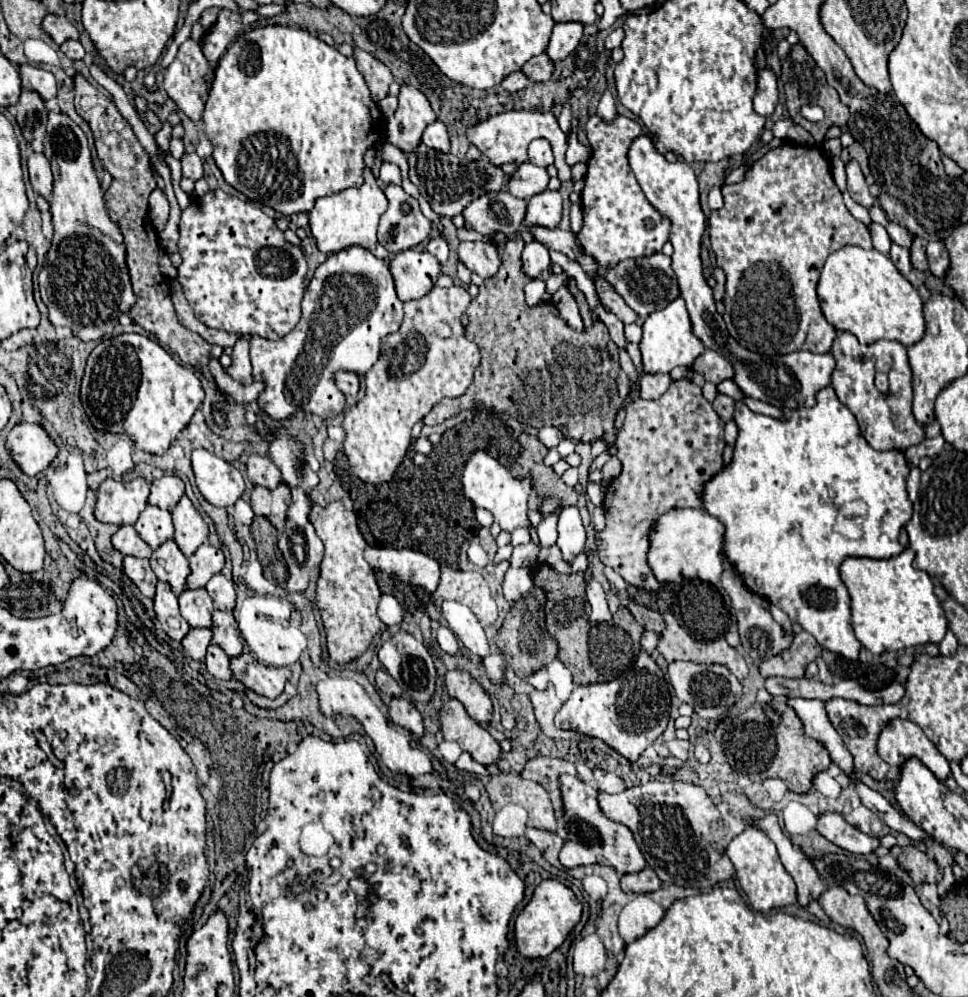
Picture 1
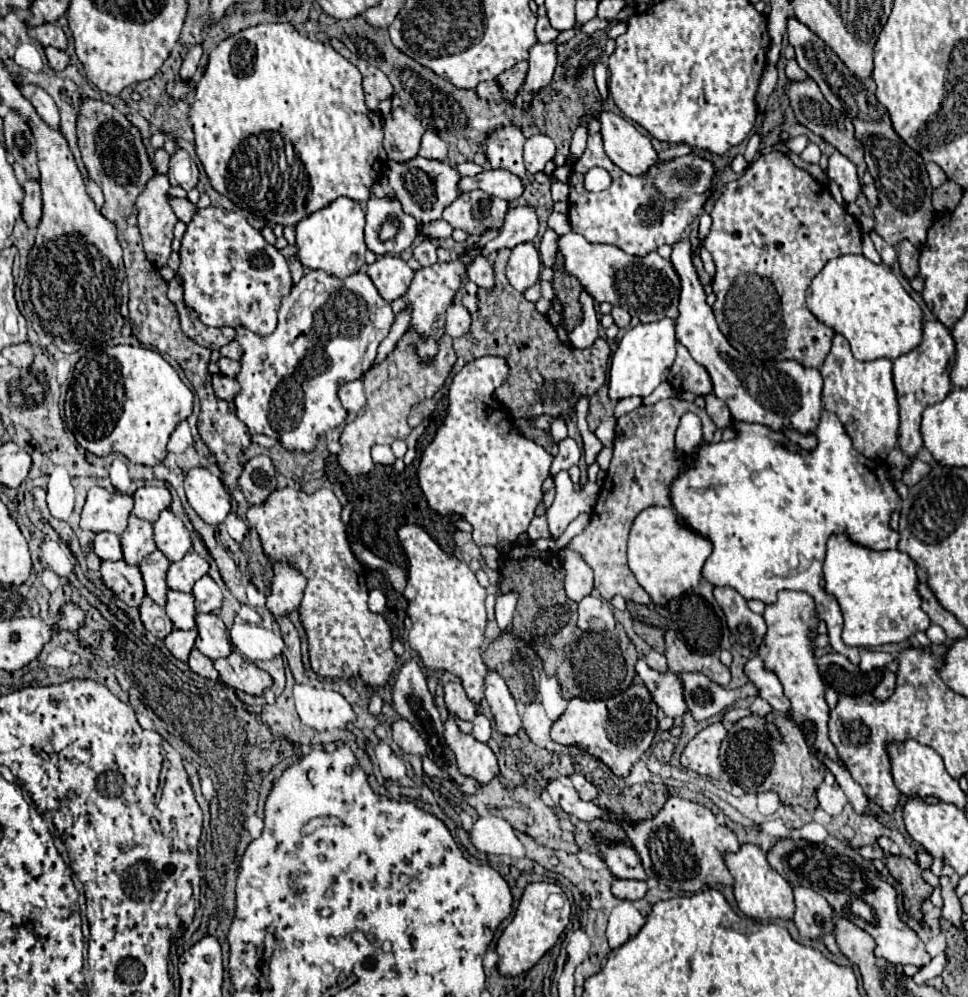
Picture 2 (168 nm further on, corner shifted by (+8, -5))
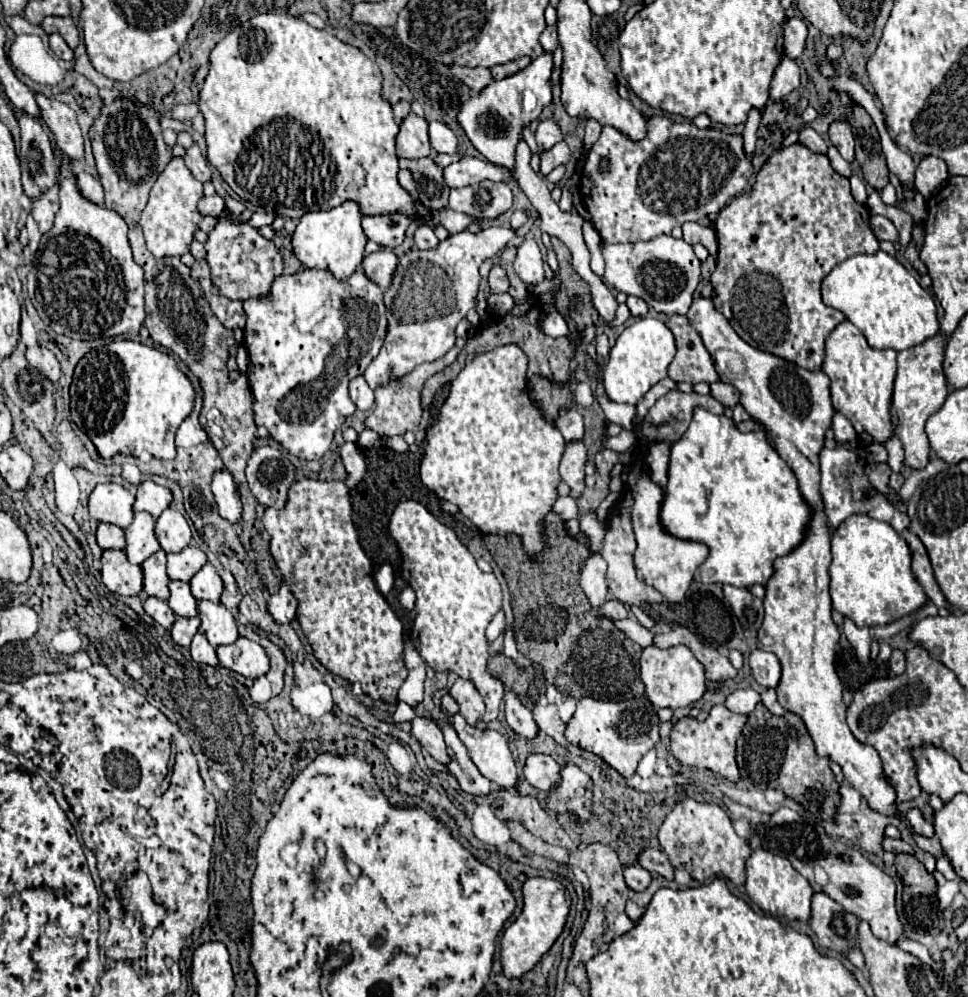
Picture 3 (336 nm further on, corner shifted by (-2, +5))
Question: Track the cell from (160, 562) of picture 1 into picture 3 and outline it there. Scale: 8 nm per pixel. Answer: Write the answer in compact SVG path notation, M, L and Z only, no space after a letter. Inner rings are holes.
M158 550L144 564L144 592L148 596L166 600L168 598L168 574L166 574L166 552Z

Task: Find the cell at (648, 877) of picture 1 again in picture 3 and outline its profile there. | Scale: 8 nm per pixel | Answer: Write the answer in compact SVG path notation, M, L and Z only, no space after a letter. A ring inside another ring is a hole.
M626 866L626 868L624 868L624 880L626 880L626 884L628 884L630 890L642 892L642 890L648 888L652 876L650 876L650 872L644 870L642 866Z

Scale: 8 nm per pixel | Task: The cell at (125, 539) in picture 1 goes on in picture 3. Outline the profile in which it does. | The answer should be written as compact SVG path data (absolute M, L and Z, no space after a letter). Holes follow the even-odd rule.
M100 522L98 528L96 528L96 542L98 542L98 546L100 546L102 550L110 550L110 548L118 548L118 550L122 550L122 548L126 546L124 530L118 528L118 526Z

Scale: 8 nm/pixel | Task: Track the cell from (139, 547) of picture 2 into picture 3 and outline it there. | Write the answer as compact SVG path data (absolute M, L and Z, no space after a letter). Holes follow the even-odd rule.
M134 512L134 522L124 528L126 534L126 558L132 564L142 564L146 558L160 550L160 544L154 536L156 520L150 514Z

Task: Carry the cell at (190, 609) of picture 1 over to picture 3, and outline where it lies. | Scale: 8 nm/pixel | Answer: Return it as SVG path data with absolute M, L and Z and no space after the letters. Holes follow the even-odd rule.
M170 582L170 598L168 598L168 606L172 608L172 612L176 616L186 616L192 618L198 614L198 604L190 592L190 584L188 582Z

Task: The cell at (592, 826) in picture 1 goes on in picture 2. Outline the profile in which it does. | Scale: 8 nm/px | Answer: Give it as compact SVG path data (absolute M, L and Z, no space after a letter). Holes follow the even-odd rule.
M610 844L610 848L600 848L602 860L608 864L610 872L616 878L632 878L632 880L646 880L642 862L638 854L628 844Z

